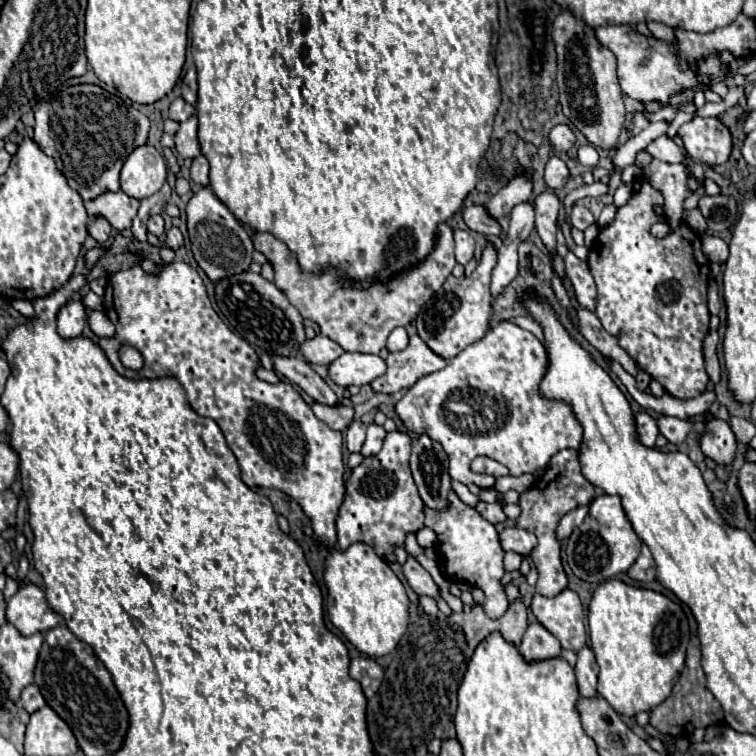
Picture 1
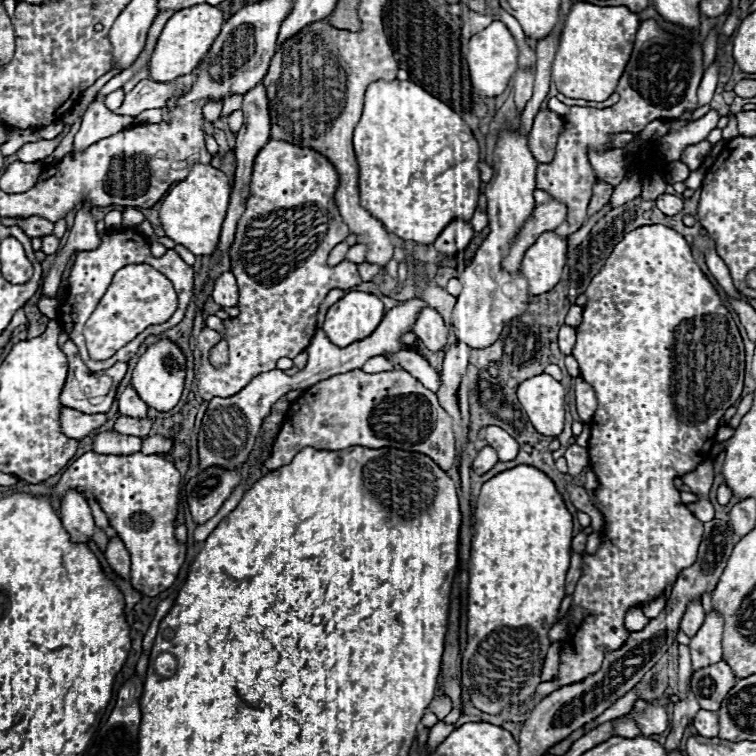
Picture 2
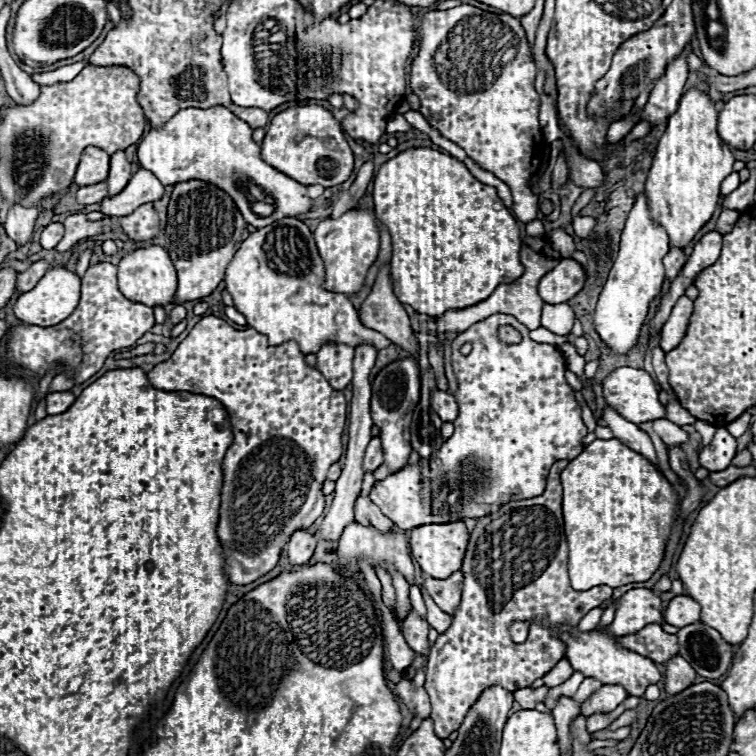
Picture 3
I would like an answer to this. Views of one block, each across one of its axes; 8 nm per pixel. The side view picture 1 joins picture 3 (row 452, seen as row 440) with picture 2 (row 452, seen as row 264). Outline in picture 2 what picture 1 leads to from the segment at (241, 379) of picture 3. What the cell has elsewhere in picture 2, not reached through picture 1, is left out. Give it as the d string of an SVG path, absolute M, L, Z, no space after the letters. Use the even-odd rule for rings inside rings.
M174 444L174 448L164 456L142 452L124 456L86 452L68 466L62 480L52 490L52 494L58 496L64 496L68 490L92 490L100 508L106 512L110 526L116 528L118 536L130 550L130 582L136 590L144 592L144 596L156 596L170 588L184 564L186 544L178 542L174 534L182 478L176 460L184 458L188 458L186 444Z

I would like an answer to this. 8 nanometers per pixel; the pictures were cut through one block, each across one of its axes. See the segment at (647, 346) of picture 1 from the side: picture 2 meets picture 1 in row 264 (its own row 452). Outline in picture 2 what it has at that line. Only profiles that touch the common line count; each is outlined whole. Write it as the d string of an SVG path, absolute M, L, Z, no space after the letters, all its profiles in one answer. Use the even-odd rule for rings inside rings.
M650 224L650 226L640 226L632 232L628 232L614 246L614 250L608 256L608 260L604 262L602 270L592 278L590 286L586 288L586 296L588 296L588 304L584 306L582 324L576 328L578 340L576 340L576 346L572 350L572 356L580 364L580 376L584 378L584 382L588 382L594 388L596 398L598 398L598 408L596 408L596 414L590 422L592 424L592 436L590 436L590 442L588 442L588 454L590 454L590 466L592 466L594 474L598 476L598 488L594 490L594 494L596 494L598 504L602 506L604 528L602 528L598 550L594 554L584 554L582 556L582 560L584 560L582 578L578 580L574 596L572 596L572 616L568 618L568 638L562 644L558 674L554 676L554 682L558 684L558 688L568 686L568 684L578 684L580 680L596 674L600 670L604 650L622 648L624 640L628 640L628 636L630 636L630 632L624 626L626 612L632 610L632 608L646 606L652 600L666 594L668 586L670 588L674 586L680 570L694 564L696 554L698 554L698 546L702 542L704 526L702 526L700 520L696 520L692 516L692 512L680 500L680 492L674 488L672 480L696 470L706 460L710 448L714 446L714 436L716 436L716 430L718 430L718 422L720 422L722 414L730 406L734 406L736 400L740 398L742 382L744 382L744 342L740 338L736 322L734 322L732 314L728 312L728 308L724 306L724 302L722 302L720 294L716 292L716 288L712 286L712 282L706 278L706 274L696 264L696 260L692 256L692 250L690 250L690 244L676 230L672 230L668 226L662 226L662 224Z

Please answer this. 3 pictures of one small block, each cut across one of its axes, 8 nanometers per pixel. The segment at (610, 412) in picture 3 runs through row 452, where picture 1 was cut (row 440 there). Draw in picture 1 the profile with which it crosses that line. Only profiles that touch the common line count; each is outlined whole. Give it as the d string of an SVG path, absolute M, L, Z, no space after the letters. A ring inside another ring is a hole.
M640 412L636 414L636 428L638 428L638 438L644 446L654 446L656 442L656 436L660 434L658 430L658 424L656 424L656 418L650 416L648 412Z

